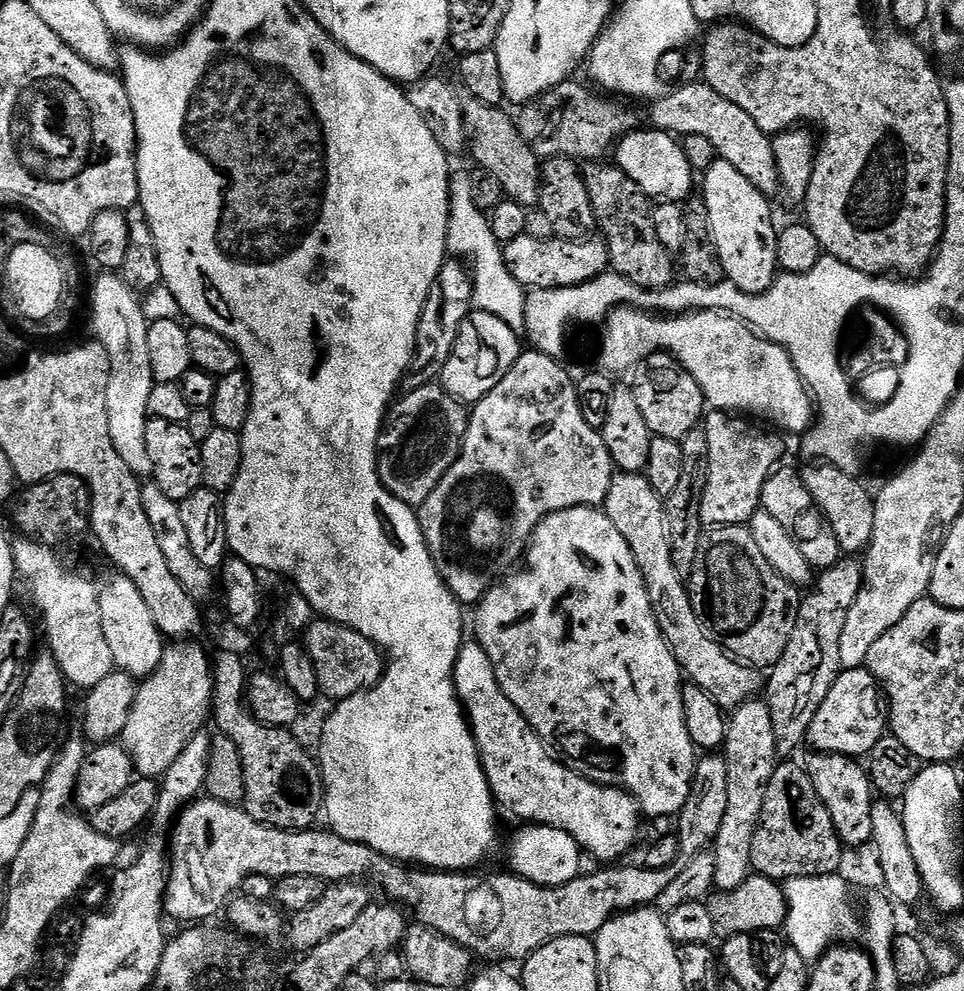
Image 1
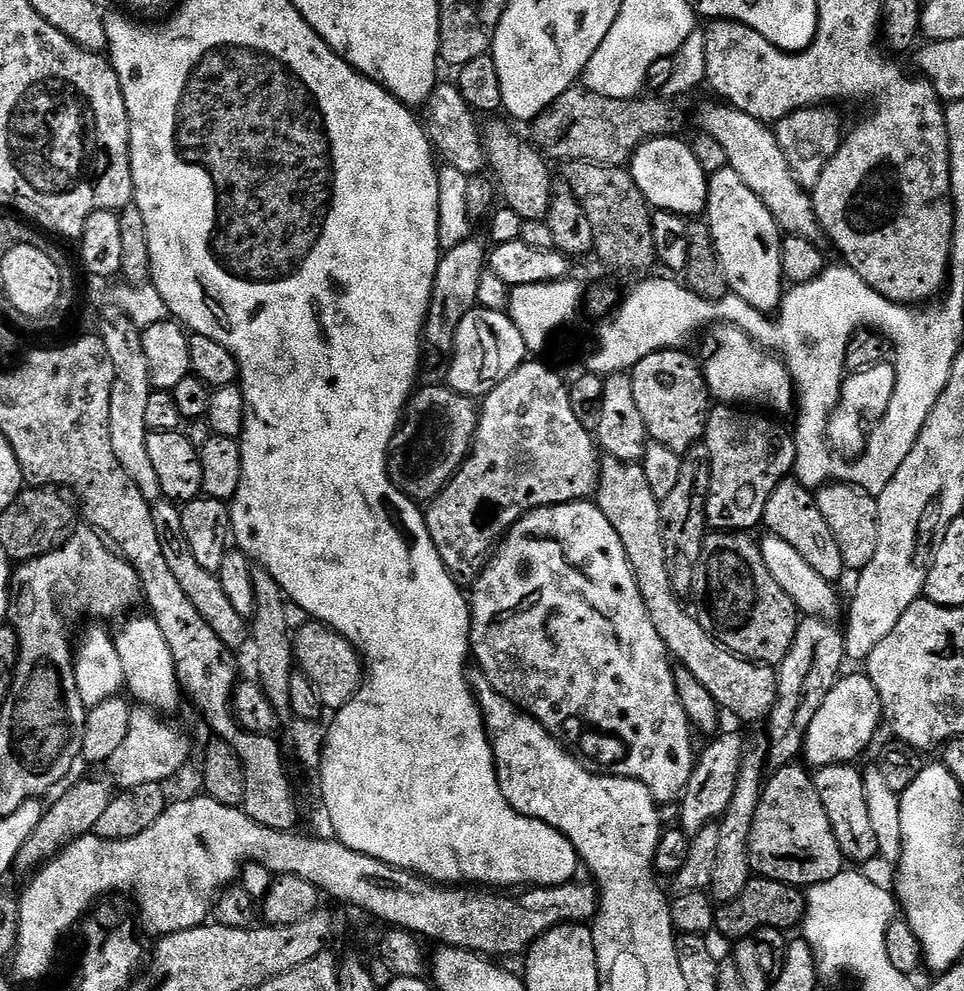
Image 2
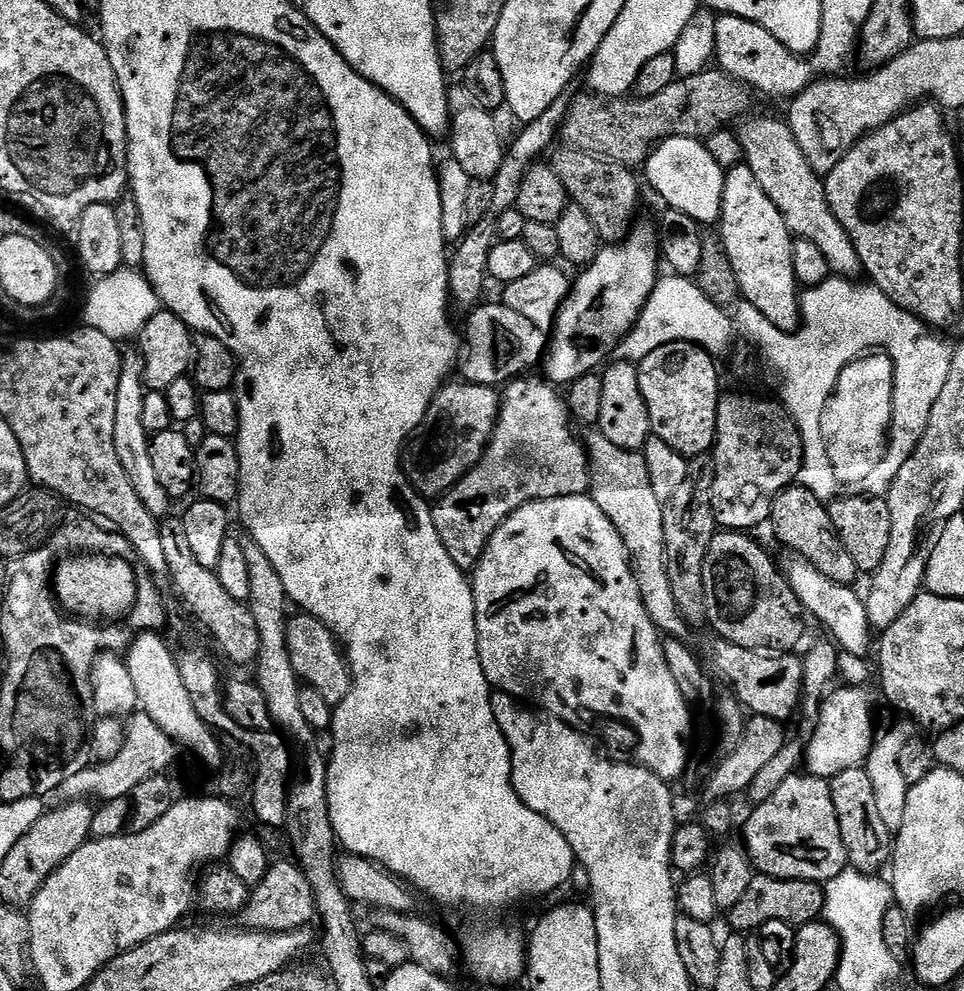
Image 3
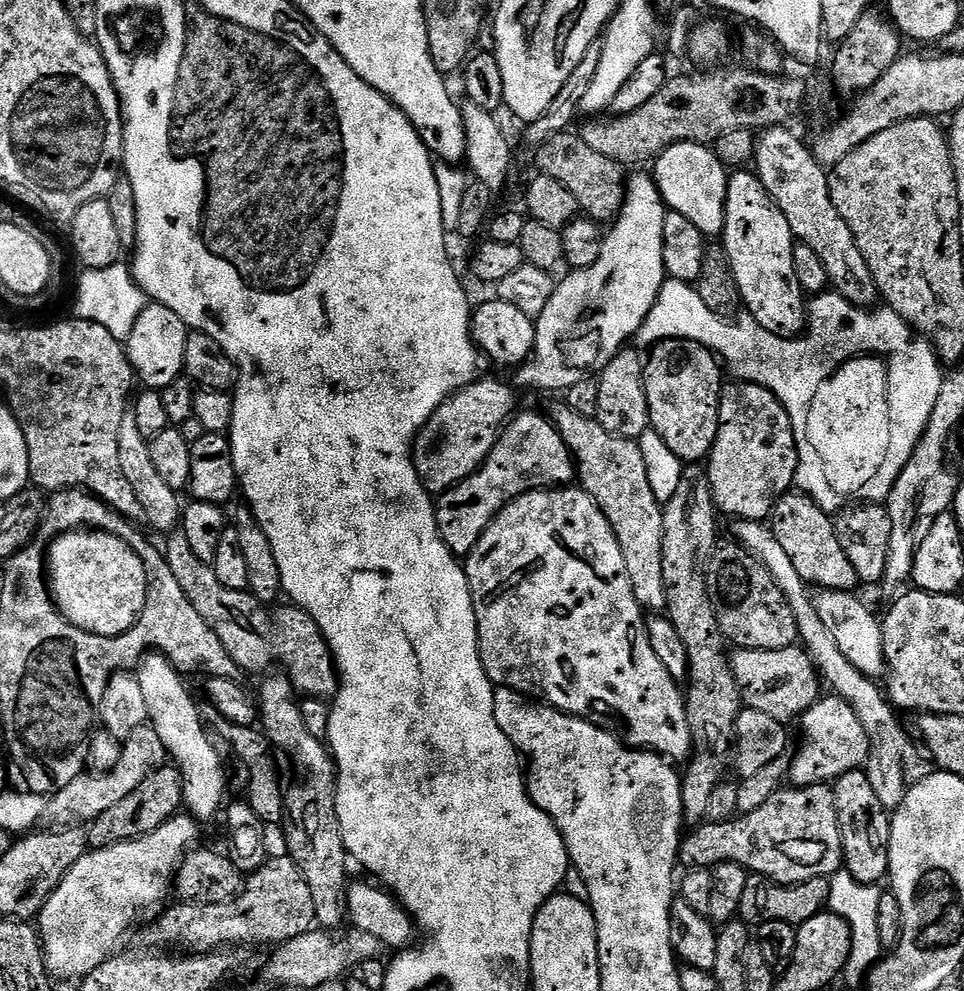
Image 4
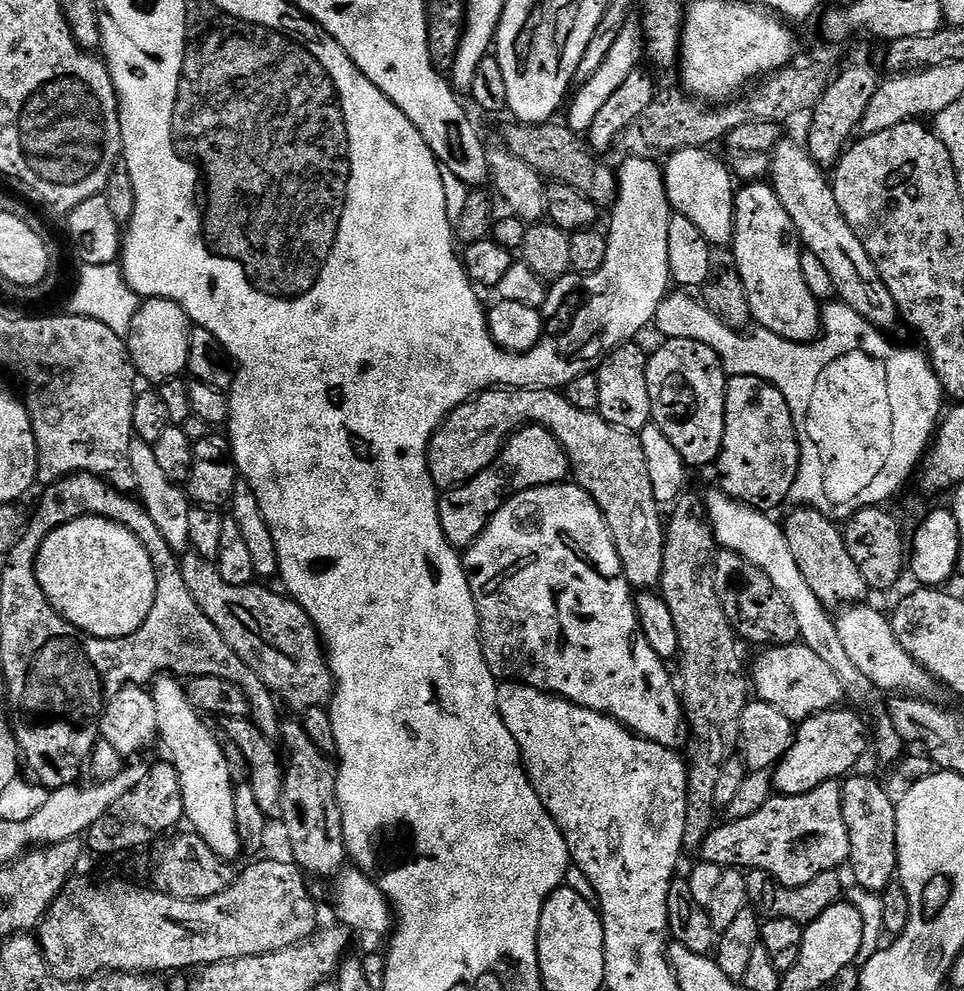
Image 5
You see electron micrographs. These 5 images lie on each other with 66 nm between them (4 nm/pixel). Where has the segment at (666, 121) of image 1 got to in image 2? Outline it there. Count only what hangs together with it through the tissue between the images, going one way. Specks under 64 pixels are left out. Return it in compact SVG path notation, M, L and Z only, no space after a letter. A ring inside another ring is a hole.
M724 102L708 104L700 112L700 132L710 134L726 150L728 167L733 168L762 198L766 210L775 218L776 223L789 236L802 236L807 240L817 242L825 239L825 234L820 229L818 218L812 209L812 197L809 189L802 187L794 178L790 170L790 162L786 162L786 154L782 154L782 146L778 144L775 131L765 121L754 118L742 110L733 108Z

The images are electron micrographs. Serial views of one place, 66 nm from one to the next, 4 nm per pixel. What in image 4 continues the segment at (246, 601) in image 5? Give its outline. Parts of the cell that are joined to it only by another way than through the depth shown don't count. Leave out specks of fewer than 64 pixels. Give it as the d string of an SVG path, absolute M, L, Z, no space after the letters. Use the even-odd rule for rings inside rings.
M177 530L167 540L166 555L170 571L174 573L174 578L178 578L178 582L182 582L182 590L186 590L186 598L190 598L194 610L198 610L214 634L222 638L222 646L226 646L230 658L234 658L241 670L264 674L271 669L268 668L271 664L281 664L284 667L281 669L286 670L290 682L301 697L335 697L340 690L336 661L322 630L314 618L310 618L310 614L295 606L277 607L277 612L272 613L273 609L254 598L251 592L239 592L222 586L212 565L202 562L202 558L190 550L190 542L186 542L183 532Z

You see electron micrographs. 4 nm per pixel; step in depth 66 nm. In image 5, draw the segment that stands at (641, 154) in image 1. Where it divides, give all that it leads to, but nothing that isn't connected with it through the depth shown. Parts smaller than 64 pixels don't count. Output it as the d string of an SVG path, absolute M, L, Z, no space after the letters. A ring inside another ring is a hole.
M684 148L667 157L666 168L671 175L667 177L668 199L679 215L690 218L708 243L713 246L731 245L736 231L736 192L732 188L733 173L729 165L711 156L704 148Z

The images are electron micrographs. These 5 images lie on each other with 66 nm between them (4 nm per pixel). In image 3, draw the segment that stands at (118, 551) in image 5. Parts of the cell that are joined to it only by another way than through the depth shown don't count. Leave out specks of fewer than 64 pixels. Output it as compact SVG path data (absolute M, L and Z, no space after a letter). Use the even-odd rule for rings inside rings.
M103 553L65 557L54 573L54 594L59 605L67 613L84 620L125 617L136 601L136 570L118 557Z

